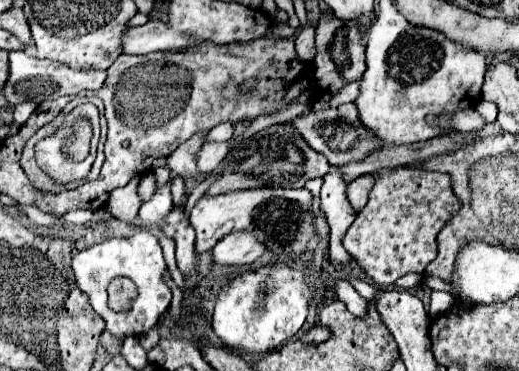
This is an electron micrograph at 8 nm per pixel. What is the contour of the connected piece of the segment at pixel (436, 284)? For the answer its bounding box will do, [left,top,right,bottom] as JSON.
[422,273,455,295]

